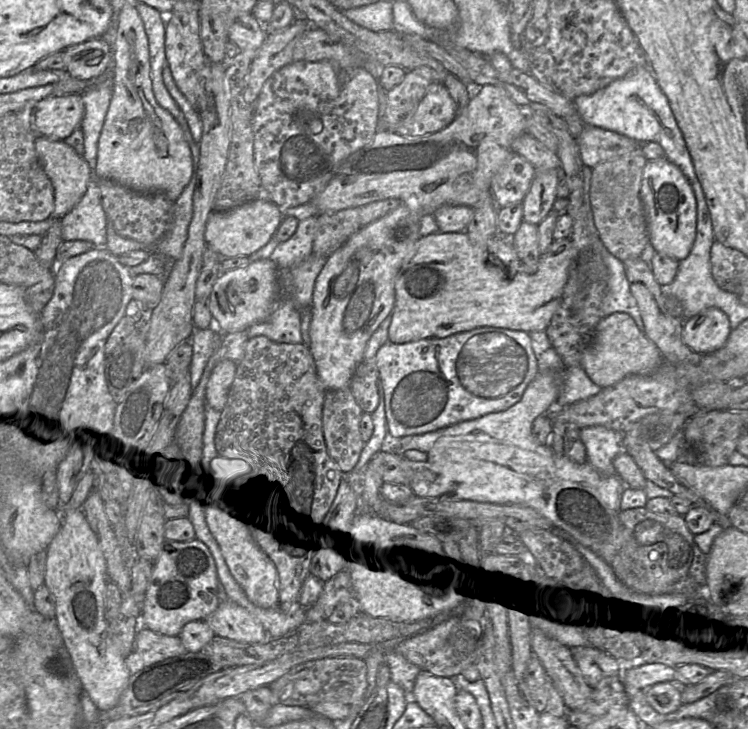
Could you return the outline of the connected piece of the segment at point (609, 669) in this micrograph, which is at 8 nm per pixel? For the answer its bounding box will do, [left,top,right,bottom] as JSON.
[571,647,620,688]

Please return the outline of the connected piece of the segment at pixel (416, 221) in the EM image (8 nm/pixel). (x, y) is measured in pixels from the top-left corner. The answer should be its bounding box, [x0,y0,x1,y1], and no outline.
[308,204,422,391]

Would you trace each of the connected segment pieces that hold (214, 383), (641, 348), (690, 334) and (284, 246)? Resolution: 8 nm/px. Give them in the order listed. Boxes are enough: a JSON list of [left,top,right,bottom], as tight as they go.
[[205,360,236,412],[581,312,664,388],[682,307,731,353],[268,216,317,268]]

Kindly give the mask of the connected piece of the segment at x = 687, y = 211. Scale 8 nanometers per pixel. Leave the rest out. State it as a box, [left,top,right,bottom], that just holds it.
[640,158,697,261]

